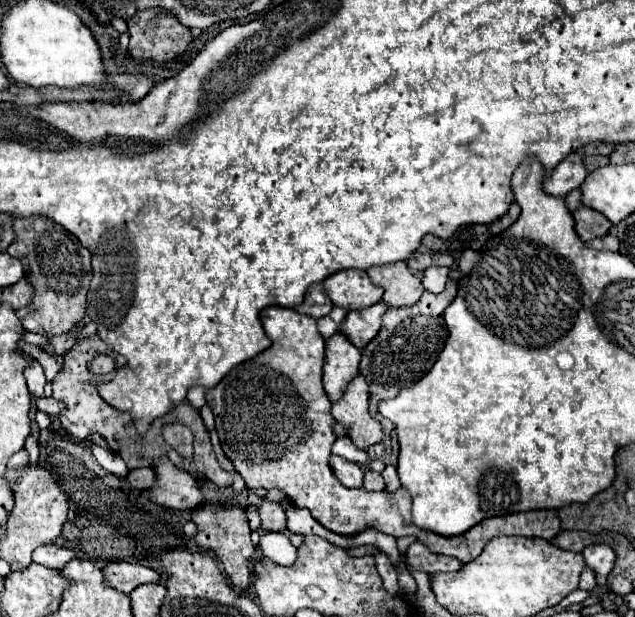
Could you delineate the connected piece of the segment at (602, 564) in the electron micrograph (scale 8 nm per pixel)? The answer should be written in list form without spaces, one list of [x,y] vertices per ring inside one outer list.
[[[589,545],[583,549],[583,557],[585,563],[597,573],[597,585],[603,587],[607,583],[609,571],[613,569],[615,551],[609,545]]]

